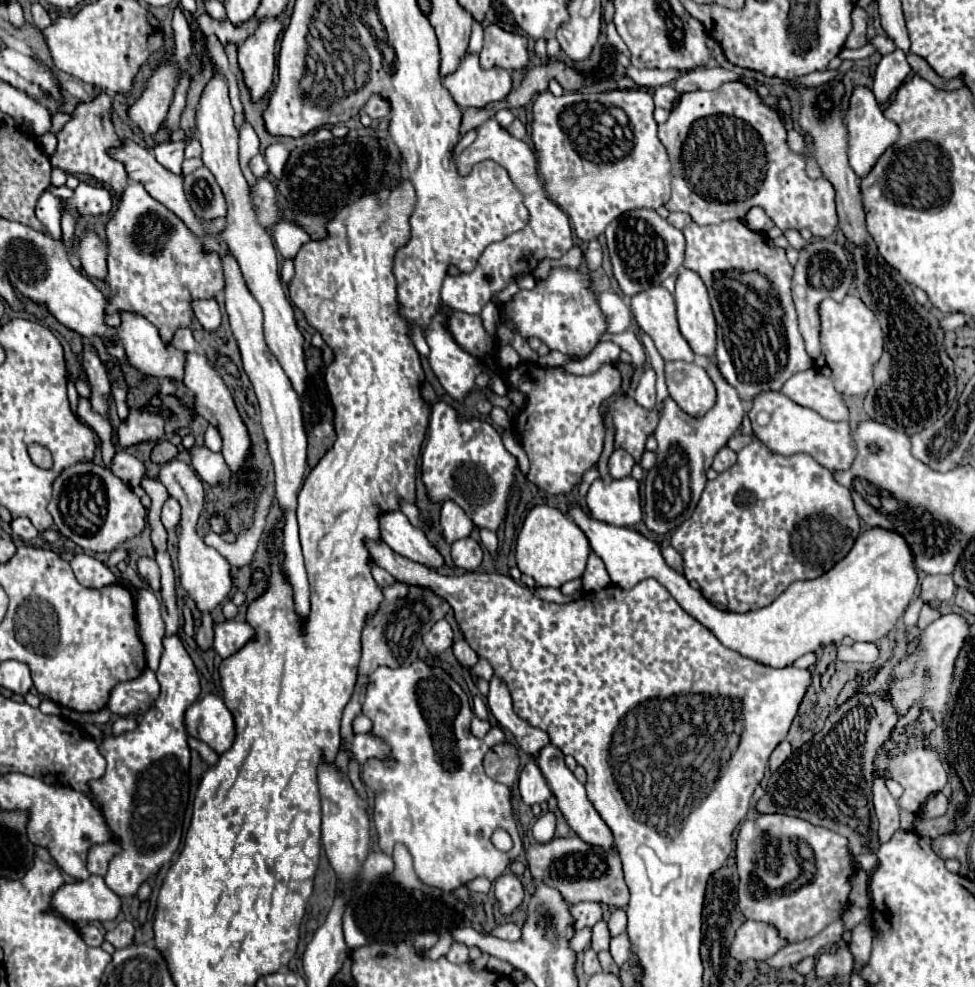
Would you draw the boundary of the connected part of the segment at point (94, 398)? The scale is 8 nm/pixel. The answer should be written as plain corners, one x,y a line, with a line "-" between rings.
85,348
85,358
83,358
83,366
87,372
87,380
91,386
91,408
93,412
101,414
103,418
109,418
109,406
111,406
111,384
107,378
107,370
101,362
101,358
95,354
95,350

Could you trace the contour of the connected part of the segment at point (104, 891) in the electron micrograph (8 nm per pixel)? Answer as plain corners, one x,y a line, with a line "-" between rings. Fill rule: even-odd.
101,876
61,884
51,894
51,908
69,922
105,922
121,910
121,898
111,892

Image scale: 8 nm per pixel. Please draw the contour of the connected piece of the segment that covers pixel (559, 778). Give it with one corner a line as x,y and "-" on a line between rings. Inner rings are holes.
549,744
549,746
543,748
543,752
539,754
537,764
539,764
543,776
547,778
547,782
549,782
549,786
551,786
555,798
557,798
557,804
559,804
561,814
565,816
567,824
575,830
575,834
577,834
583,842
587,842
587,844
591,844
591,846
597,846
597,848
605,848
607,854
613,854
613,852
615,852
615,848
613,848
613,834
611,834
609,826
601,820
601,816
595,812
593,804
587,800
585,786
583,786
583,784
573,776
573,772
565,766
565,762
563,762
563,752
559,752
559,748
555,748
555,746

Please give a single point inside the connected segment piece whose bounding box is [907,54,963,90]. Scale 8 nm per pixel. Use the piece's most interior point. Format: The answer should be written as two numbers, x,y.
918,65

